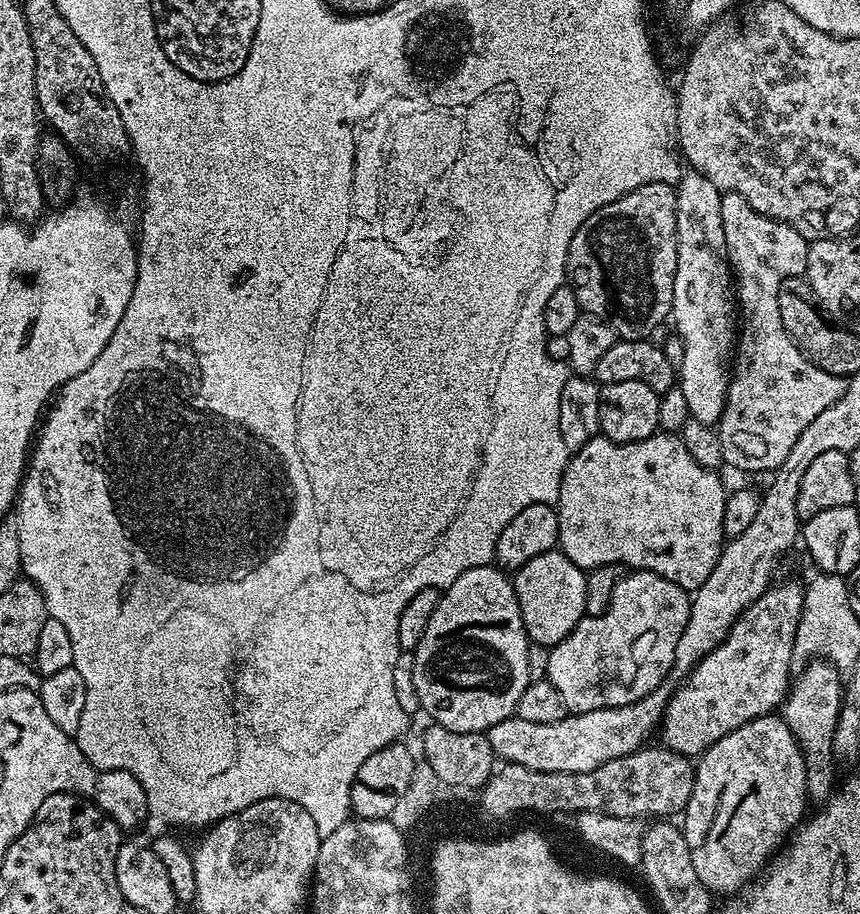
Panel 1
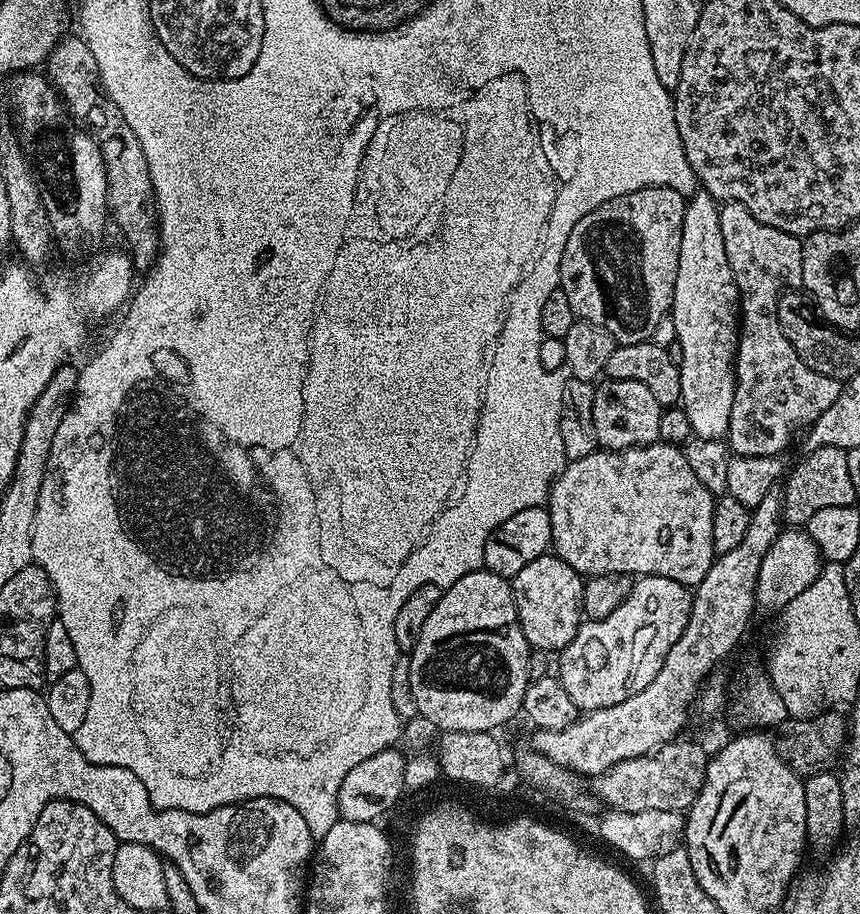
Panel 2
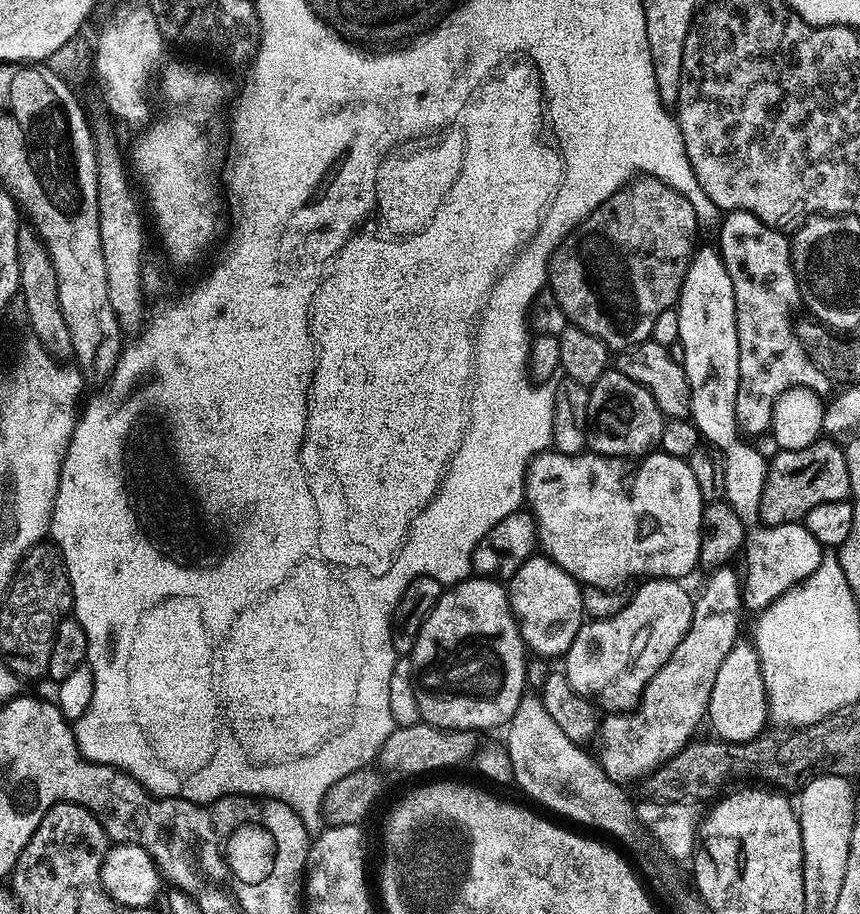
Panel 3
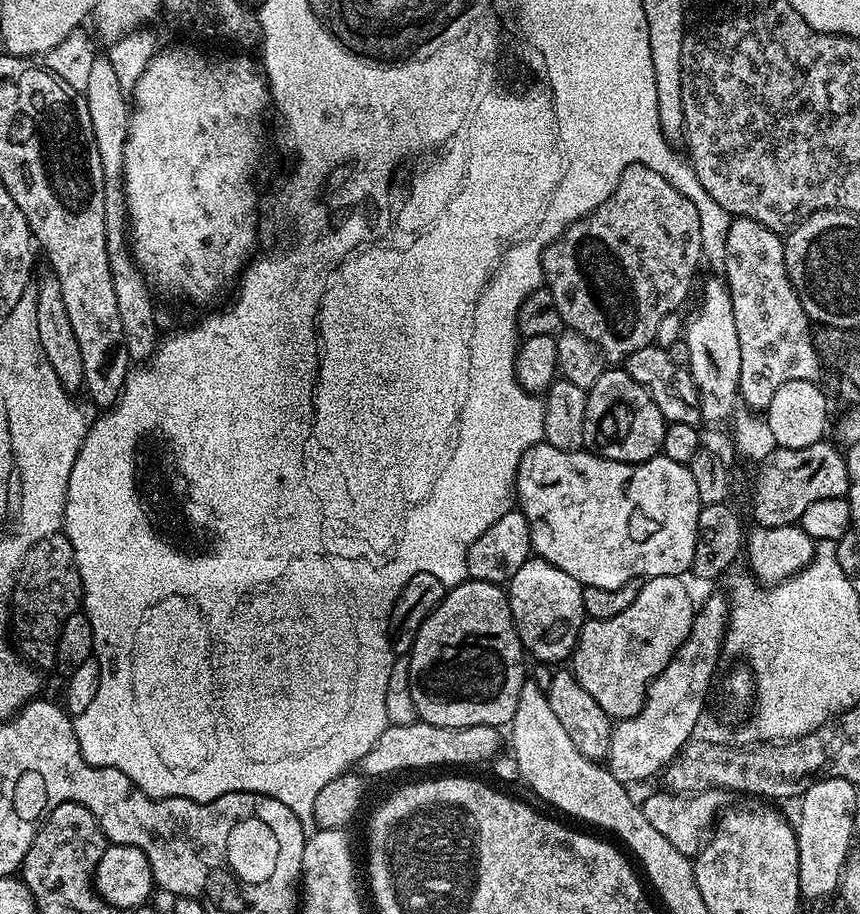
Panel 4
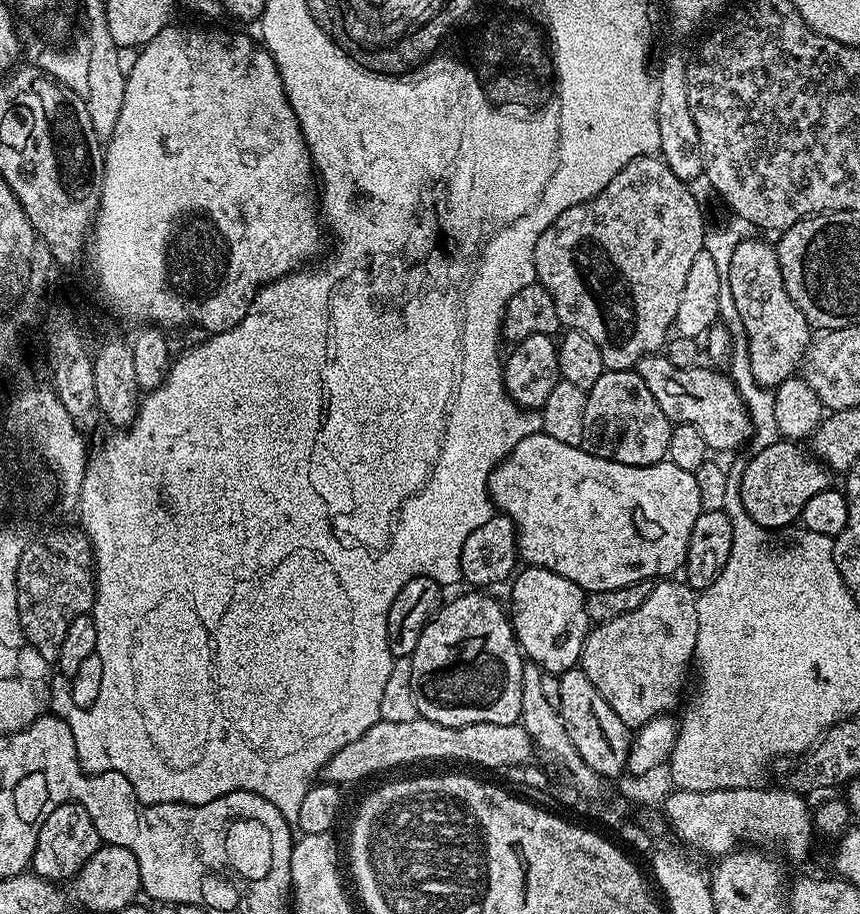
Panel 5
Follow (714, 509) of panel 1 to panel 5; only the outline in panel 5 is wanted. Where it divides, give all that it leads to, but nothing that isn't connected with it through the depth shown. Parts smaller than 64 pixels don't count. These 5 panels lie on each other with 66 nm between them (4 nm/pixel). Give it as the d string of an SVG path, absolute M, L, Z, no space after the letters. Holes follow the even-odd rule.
M543 430L530 434L510 450L510 454L496 465L496 469L488 479L488 494L492 503L503 515L508 516L516 527L516 551L519 559L525 565L534 568L545 568L554 574L562 574L570 582L577 584L584 593L598 590L618 590L618 586L630 586L639 580L653 578L668 578L679 573L684 567L684 559L690 546L690 534L694 530L694 522L701 514L700 499L698 498L698 482L695 475L679 466L671 464L667 458L656 464L646 466L630 466L622 462L614 462L606 458L598 458L590 454L588 449L581 446L566 446L566 442L558 442L558 438L550 438Z

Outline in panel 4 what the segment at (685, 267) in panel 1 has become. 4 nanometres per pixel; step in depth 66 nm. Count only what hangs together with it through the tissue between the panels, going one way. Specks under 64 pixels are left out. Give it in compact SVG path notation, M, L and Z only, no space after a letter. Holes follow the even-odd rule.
M723 279L705 282L700 301L688 316L682 338L688 347L687 369L700 393L700 420L708 424L727 421L738 407L742 350L738 346L738 330L734 327L734 306Z

